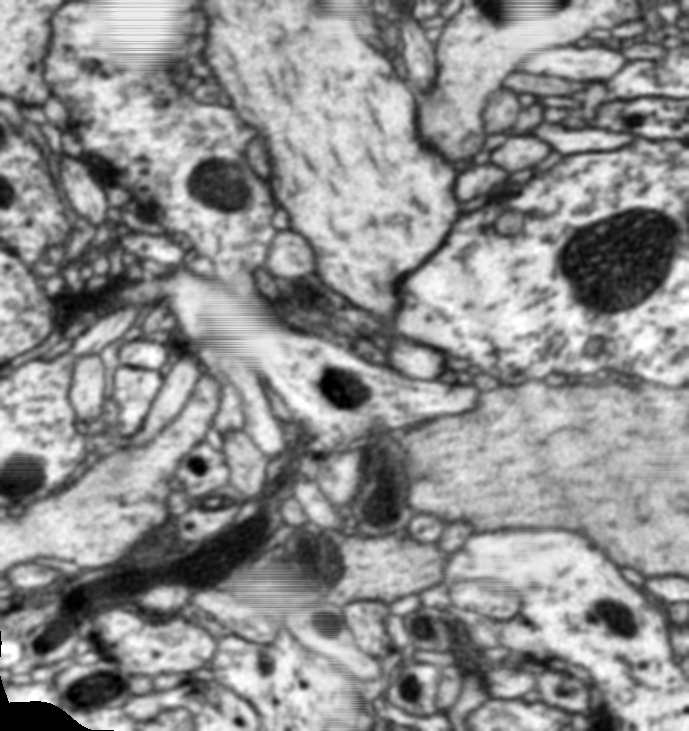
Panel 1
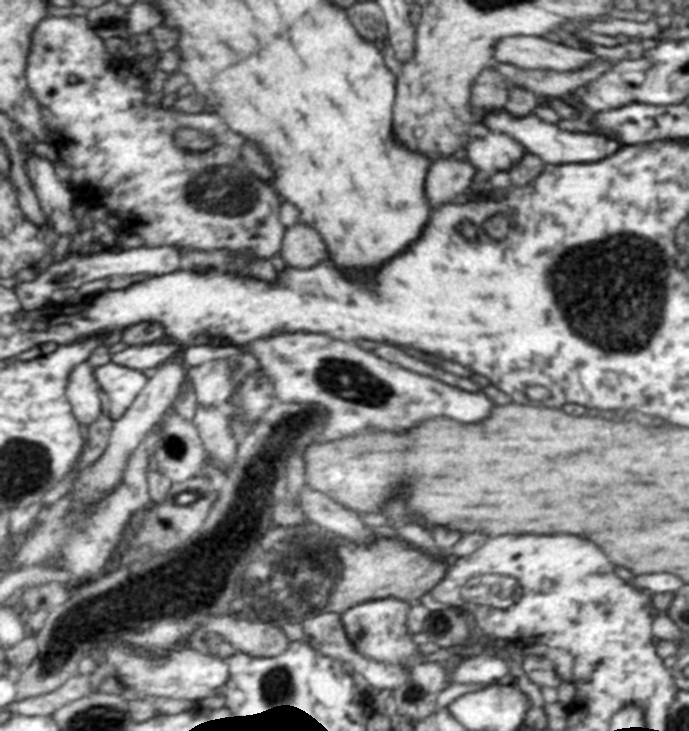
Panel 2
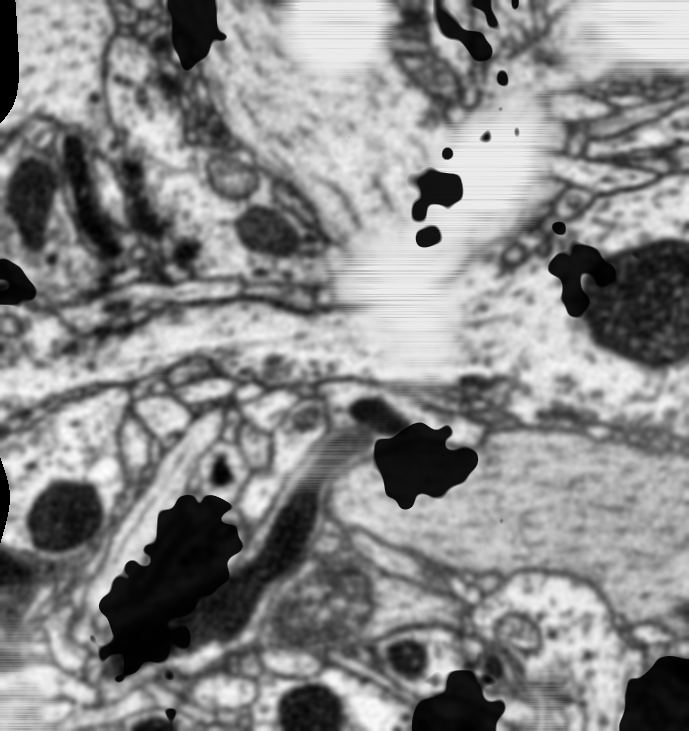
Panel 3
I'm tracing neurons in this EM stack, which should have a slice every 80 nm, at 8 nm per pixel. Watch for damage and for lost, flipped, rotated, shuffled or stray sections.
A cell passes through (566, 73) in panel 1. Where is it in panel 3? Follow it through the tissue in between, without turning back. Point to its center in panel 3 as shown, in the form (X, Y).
(571, 107)

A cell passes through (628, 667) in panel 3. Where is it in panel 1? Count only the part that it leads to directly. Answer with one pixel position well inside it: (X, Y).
(584, 610)

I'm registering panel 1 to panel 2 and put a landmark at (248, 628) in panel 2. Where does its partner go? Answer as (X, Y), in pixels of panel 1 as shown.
(243, 612)

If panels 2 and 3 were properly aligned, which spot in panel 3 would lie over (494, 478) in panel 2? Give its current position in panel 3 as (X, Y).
(501, 508)

